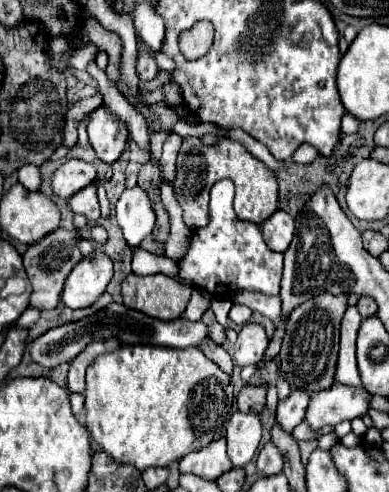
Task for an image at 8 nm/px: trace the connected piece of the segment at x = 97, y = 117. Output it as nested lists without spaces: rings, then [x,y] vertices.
[[[100,106],[90,114],[88,136],[96,156],[106,164],[116,162],[128,142],[126,124],[116,114],[112,114],[106,106]]]

